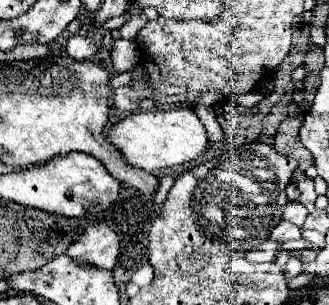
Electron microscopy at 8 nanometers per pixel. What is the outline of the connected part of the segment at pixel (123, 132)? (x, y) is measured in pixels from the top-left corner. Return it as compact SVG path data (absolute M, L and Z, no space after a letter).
M171 109L171 111L139 111L125 117L109 131L111 143L123 153L125 161L145 171L167 169L173 165L195 161L209 147L207 129L193 109Z

